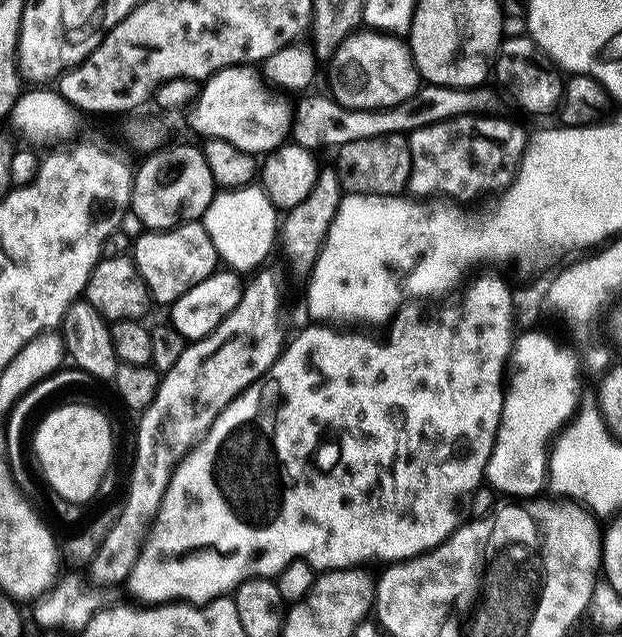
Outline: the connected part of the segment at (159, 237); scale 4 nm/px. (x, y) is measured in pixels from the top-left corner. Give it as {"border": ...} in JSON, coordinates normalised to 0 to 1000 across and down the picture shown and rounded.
{"border":[[[322,345],[293,347],[273,359],[227,363],[214,385],[211,402],[223,432],[233,440],[241,468],[260,482],[288,469],[314,444],[333,438],[350,421],[346,383],[334,372]]]}

